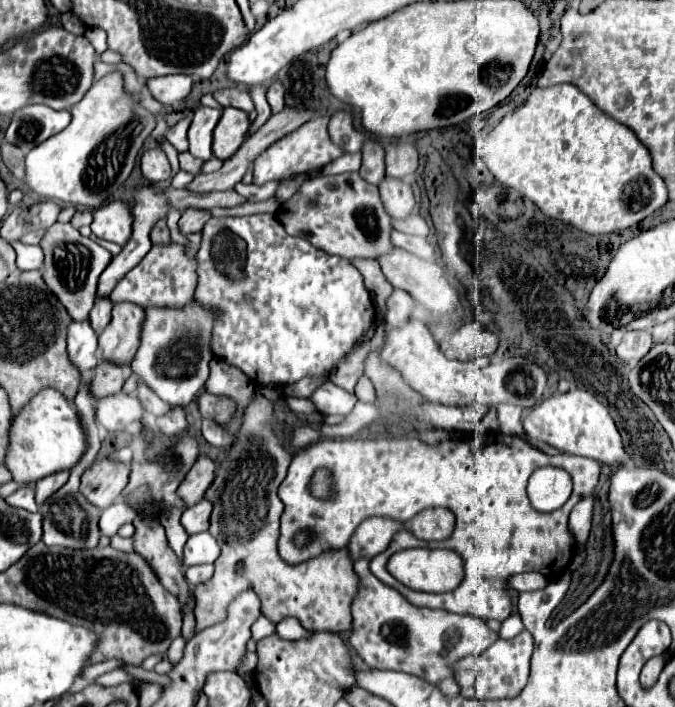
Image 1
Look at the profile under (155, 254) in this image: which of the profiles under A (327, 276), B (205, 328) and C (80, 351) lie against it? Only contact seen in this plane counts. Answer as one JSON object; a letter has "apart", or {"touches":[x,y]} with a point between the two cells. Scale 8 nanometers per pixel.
{"A":{"touches":[196,273]},"B":{"touches":[169,306]},"C":"apart"}

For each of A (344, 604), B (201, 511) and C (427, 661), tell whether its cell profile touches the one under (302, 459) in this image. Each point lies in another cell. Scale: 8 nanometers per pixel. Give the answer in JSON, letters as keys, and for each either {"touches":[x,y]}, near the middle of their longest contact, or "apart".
{"A":{"touches":[279,526]},"B":"apart","C":{"touches":[418,605]}}

